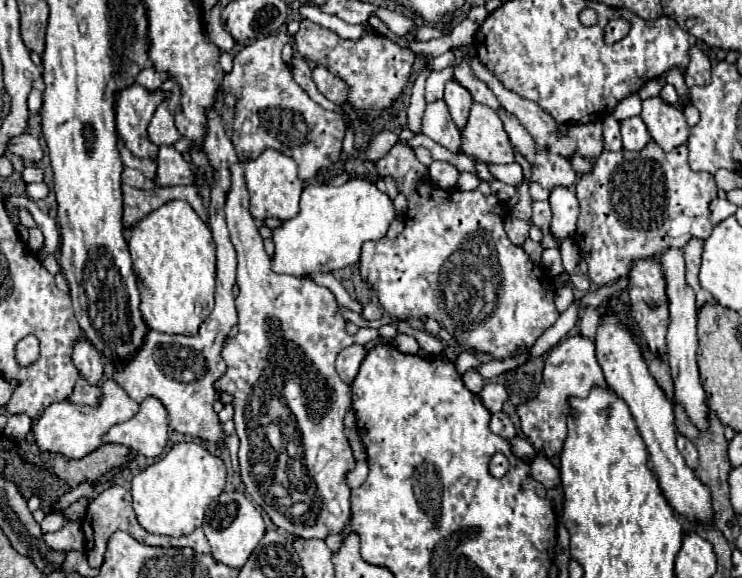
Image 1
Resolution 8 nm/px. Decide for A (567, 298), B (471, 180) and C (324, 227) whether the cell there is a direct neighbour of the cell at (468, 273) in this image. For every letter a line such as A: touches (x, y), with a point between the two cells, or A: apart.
A: touches (555, 304)
B: touches (467, 190)
C: touches (366, 241)

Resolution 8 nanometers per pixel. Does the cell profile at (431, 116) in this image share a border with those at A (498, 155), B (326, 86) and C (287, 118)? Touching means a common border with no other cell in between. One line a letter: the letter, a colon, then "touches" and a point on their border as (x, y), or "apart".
A: touches (460, 140)
B: apart
C: apart

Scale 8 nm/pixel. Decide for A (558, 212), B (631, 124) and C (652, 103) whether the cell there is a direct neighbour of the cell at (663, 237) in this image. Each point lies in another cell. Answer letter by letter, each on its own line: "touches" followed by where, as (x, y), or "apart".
A: touches (578, 213)
B: touches (638, 149)
C: touches (663, 148)

